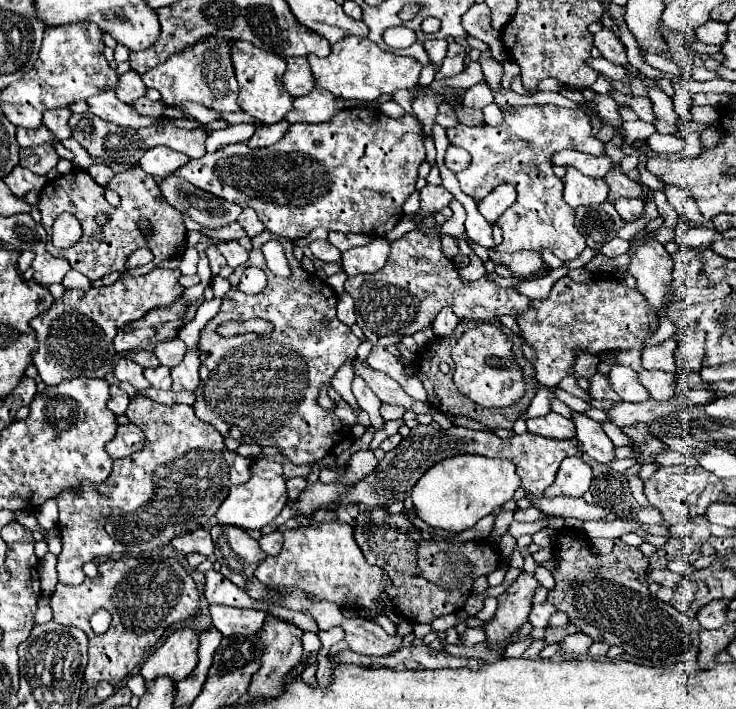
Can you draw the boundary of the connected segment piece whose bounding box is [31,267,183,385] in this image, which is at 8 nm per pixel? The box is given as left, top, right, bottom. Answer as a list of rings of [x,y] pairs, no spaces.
[[[157,267],[157,269],[149,271],[145,277],[123,275],[109,287],[99,287],[99,289],[93,287],[89,291],[65,291],[61,301],[55,301],[47,313],[41,313],[31,321],[31,327],[37,333],[37,353],[33,357],[33,365],[37,367],[43,383],[45,385],[59,385],[61,381],[75,379],[75,377],[99,377],[99,379],[103,379],[115,367],[117,351],[113,347],[113,339],[115,339],[117,331],[123,325],[127,325],[129,321],[143,317],[147,311],[151,311],[155,307],[171,305],[183,293],[183,287],[177,281],[179,275],[181,275],[179,269]]]

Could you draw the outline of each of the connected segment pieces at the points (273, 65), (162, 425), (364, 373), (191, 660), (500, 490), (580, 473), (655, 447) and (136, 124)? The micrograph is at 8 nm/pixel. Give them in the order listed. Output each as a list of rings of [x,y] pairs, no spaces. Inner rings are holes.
[[[233,41],[231,47],[231,57],[235,63],[235,75],[239,81],[239,105],[245,113],[255,117],[261,123],[279,123],[293,107],[295,97],[287,95],[287,89],[283,87],[283,71],[287,67],[285,59],[263,51],[247,41]]]
[[[135,395],[135,397],[131,397],[125,415],[129,417],[131,423],[135,423],[137,427],[143,429],[145,439],[147,439],[147,443],[143,445],[143,449],[137,451],[135,455],[129,455],[127,459],[115,459],[115,461],[113,461],[113,471],[111,471],[111,475],[109,475],[103,483],[93,485],[95,489],[65,491],[63,495],[57,495],[57,499],[55,499],[57,505],[59,505],[59,533],[61,533],[61,543],[63,543],[63,551],[61,551],[61,555],[57,557],[57,577],[59,577],[59,583],[67,583],[67,585],[79,585],[79,583],[83,583],[83,579],[85,579],[83,563],[93,561],[93,559],[99,557],[99,555],[115,555],[115,553],[121,553],[121,555],[137,555],[137,553],[141,553],[141,551],[151,551],[151,549],[155,549],[155,547],[167,545],[173,537],[185,535],[185,533],[189,533],[189,531],[193,531],[193,529],[197,529],[197,527],[209,527],[209,523],[211,523],[211,519],[213,519],[213,515],[215,515],[215,511],[217,511],[219,505],[223,503],[223,499],[225,499],[225,495],[229,493],[229,489],[231,489],[233,485],[237,485],[237,483],[249,481],[251,461],[249,461],[247,457],[241,457],[241,455],[235,453],[235,451],[229,451],[229,449],[225,447],[225,437],[219,435],[219,431],[215,431],[215,427],[211,427],[209,423],[203,423],[203,421],[195,415],[193,407],[189,407],[189,405],[177,405],[177,403],[175,403],[175,405],[163,405],[163,403],[157,403],[157,401],[153,401],[153,399],[145,397],[145,395]]]
[[[355,359],[355,361],[353,361],[353,369],[355,369],[355,375],[359,375],[359,377],[371,387],[371,391],[373,391],[381,401],[385,401],[385,403],[395,403],[395,405],[399,403],[399,405],[403,405],[403,407],[415,411],[415,413],[429,413],[429,411],[433,411],[433,409],[429,409],[427,403],[421,403],[421,401],[411,399],[411,397],[401,389],[401,385],[399,385],[395,379],[391,379],[391,377],[389,377],[387,373],[383,373],[383,371],[375,371],[373,367],[369,367],[369,363]]]
[[[181,629],[167,637],[167,641],[143,663],[141,675],[149,683],[161,675],[173,679],[173,683],[191,675],[197,665],[199,637],[193,629]]]
[[[455,455],[429,467],[429,471],[423,473],[417,485],[411,489],[411,497],[419,517],[429,527],[459,533],[471,529],[479,519],[513,499],[513,493],[519,489],[519,485],[521,479],[517,475],[517,467],[511,461],[483,455]]]
[[[567,457],[563,459],[555,483],[543,493],[543,497],[557,497],[557,495],[569,495],[569,497],[581,497],[589,485],[591,485],[591,467],[581,457]]]
[[[639,423],[635,427],[623,427],[621,429],[629,439],[631,439],[631,449],[635,453],[635,461],[639,465],[645,465],[645,463],[655,463],[655,457],[659,453],[663,453],[663,441],[655,435],[651,435],[647,431],[647,423]]]
[[[103,91],[101,95],[89,97],[89,111],[109,123],[115,125],[123,125],[123,127],[131,127],[131,129],[139,129],[139,127],[149,127],[155,125],[155,119],[147,119],[137,115],[131,107],[127,107],[127,103],[121,103],[117,99],[117,95],[113,91]]]

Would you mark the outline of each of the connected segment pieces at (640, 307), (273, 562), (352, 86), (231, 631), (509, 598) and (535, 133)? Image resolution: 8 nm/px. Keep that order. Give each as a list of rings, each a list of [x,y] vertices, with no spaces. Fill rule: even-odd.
[[[561,277],[545,301],[533,301],[533,307],[517,317],[523,337],[535,347],[535,379],[547,387],[557,387],[567,375],[573,375],[575,349],[589,353],[637,349],[643,351],[645,339],[655,335],[659,317],[651,315],[647,299],[637,289],[629,289],[623,281],[613,277],[597,277],[589,283],[575,283]]]
[[[325,521],[299,529],[285,529],[283,539],[281,553],[277,557],[267,557],[255,571],[255,577],[267,587],[279,587],[279,591],[295,587],[311,599],[327,599],[349,609],[369,609],[375,615],[383,613],[379,607],[381,593],[391,587],[391,579],[381,567],[365,561],[349,523]]]
[[[343,37],[331,47],[331,55],[307,57],[317,79],[317,87],[331,91],[343,99],[355,99],[359,103],[371,103],[383,93],[395,93],[399,89],[413,89],[419,83],[419,73],[423,69],[417,59],[399,57],[389,51],[379,49],[371,39],[363,37]]]
[[[211,605],[209,607],[213,617],[213,627],[223,635],[253,635],[259,633],[265,623],[265,613],[255,609],[237,609],[229,605]]]
[[[521,573],[515,583],[497,597],[499,605],[493,619],[483,623],[485,641],[491,651],[503,649],[505,641],[509,641],[527,621],[527,615],[531,611],[531,597],[537,587],[539,583],[535,577]]]
[[[557,105],[519,107],[515,113],[507,113],[499,127],[457,125],[455,129],[447,129],[447,137],[451,145],[463,147],[473,157],[471,165],[457,173],[463,193],[483,199],[503,181],[513,183],[517,189],[517,201],[497,219],[497,225],[503,229],[503,243],[497,251],[549,249],[561,261],[571,261],[583,253],[587,245],[573,225],[575,209],[563,199],[563,182],[551,171],[551,155],[561,149],[575,149],[593,157],[603,157],[603,143],[591,135],[587,113]]]

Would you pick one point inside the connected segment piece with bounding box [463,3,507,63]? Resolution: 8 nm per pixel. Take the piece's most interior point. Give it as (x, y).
(477, 21)

